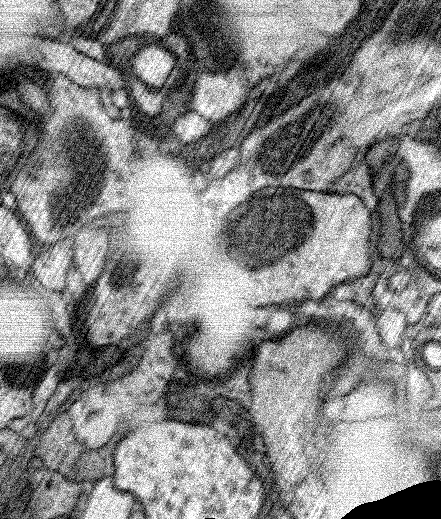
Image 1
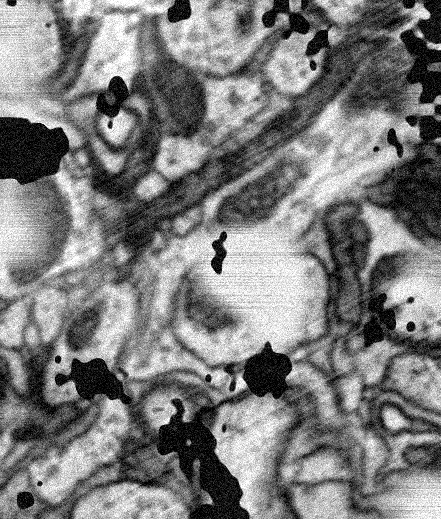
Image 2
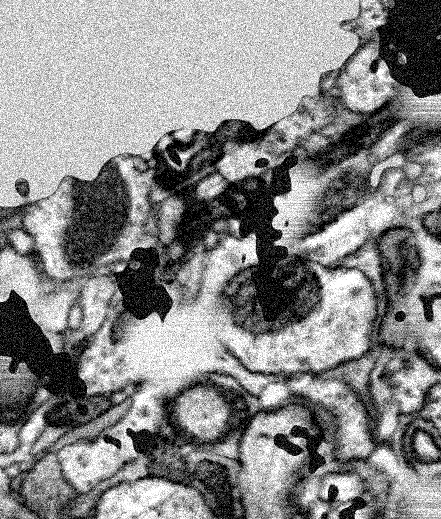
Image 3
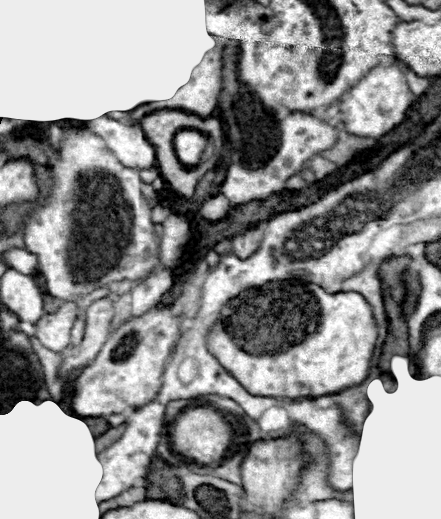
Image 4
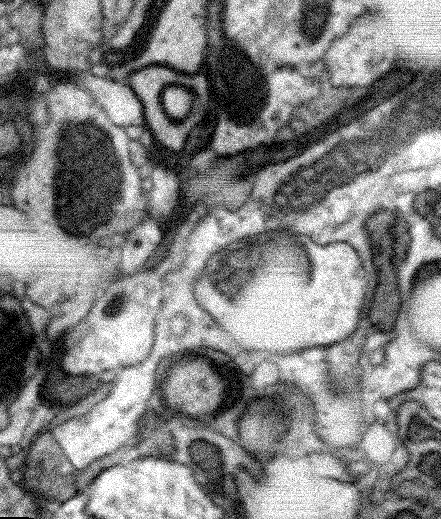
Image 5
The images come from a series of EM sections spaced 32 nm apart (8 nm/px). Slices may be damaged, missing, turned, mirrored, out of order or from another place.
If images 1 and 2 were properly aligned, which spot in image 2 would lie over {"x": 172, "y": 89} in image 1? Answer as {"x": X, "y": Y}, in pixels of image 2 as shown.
{"x": 134, "y": 148}

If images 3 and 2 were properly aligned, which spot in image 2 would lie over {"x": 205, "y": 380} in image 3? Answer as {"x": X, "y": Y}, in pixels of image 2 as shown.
{"x": 167, "y": 379}

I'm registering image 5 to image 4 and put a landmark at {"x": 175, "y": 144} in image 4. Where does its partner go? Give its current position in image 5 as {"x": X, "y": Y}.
{"x": 162, "y": 99}

